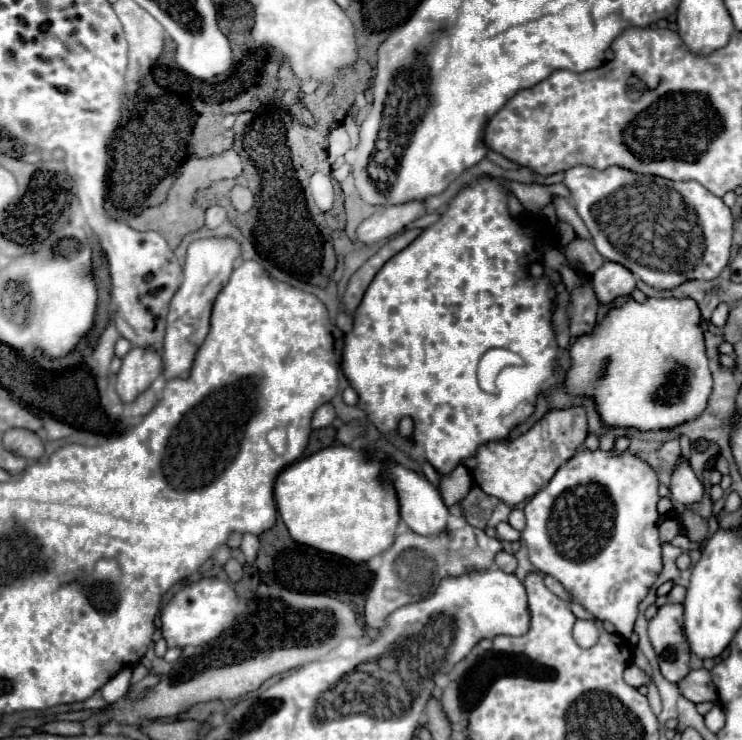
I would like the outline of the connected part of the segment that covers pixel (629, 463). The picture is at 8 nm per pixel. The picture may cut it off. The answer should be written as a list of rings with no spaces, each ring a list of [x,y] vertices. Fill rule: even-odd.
[[[579,450],[523,508],[527,524],[521,532],[521,540],[529,550],[531,564],[539,572],[557,578],[575,602],[589,610],[597,620],[611,622],[615,632],[623,638],[631,636],[639,602],[649,594],[663,568],[657,530],[657,486],[659,480],[651,466],[629,452],[613,456],[603,450]]]

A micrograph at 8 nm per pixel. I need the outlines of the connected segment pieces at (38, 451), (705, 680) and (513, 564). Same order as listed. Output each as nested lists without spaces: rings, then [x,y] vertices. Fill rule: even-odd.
[[[7,430],[3,434],[3,448],[25,460],[39,460],[43,456],[43,442],[29,430]]]
[[[705,668],[691,670],[685,680],[679,682],[681,694],[691,702],[715,702],[717,700],[717,688],[711,682],[711,674]]]
[[[499,552],[499,554],[497,554],[497,558],[495,558],[495,566],[497,566],[497,568],[501,568],[503,572],[511,574],[511,572],[515,572],[515,568],[517,568],[517,560],[515,560],[515,556],[513,556],[513,554]]]

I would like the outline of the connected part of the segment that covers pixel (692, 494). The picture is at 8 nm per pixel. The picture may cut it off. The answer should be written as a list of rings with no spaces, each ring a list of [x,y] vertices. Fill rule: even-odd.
[[[681,460],[671,476],[671,498],[683,506],[691,506],[703,500],[703,484],[697,480],[687,460]]]

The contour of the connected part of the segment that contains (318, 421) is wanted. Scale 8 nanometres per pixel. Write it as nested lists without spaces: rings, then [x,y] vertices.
[[[327,402],[327,404],[323,404],[315,412],[315,416],[313,416],[313,428],[325,428],[325,426],[329,426],[333,422],[333,418],[335,418],[335,408]]]

